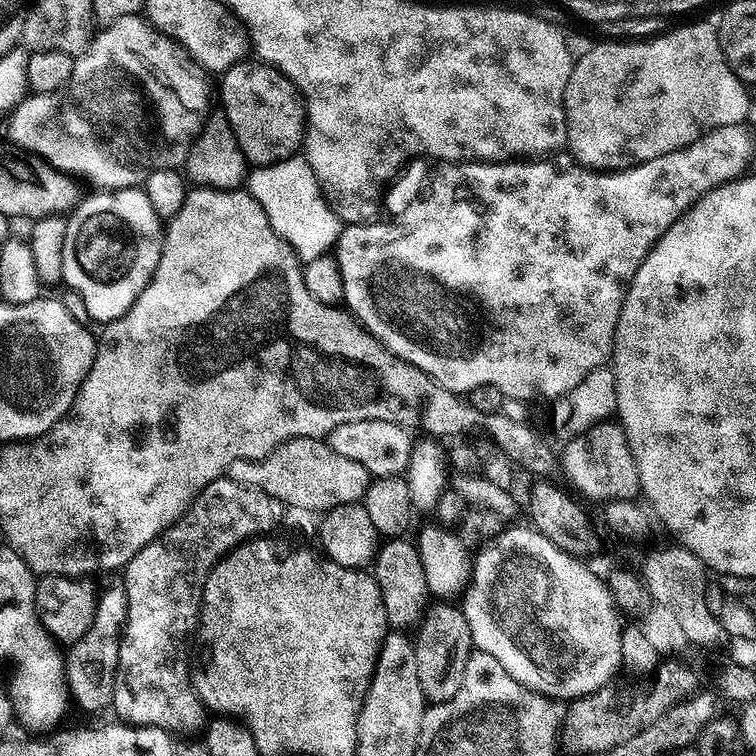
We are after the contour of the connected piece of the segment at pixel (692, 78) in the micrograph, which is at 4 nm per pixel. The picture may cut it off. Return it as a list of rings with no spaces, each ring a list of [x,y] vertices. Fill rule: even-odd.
[[[688,24],[685,28],[676,28],[649,44],[596,44],[584,57],[577,59],[572,65],[572,73],[566,82],[564,95],[564,117],[568,131],[567,151],[573,160],[584,168],[598,172],[618,172],[622,168],[633,168],[642,162],[650,162],[650,158],[662,158],[662,154],[670,154],[670,150],[682,150],[682,146],[690,146],[702,134],[714,130],[718,126],[730,126],[741,123],[748,112],[748,98],[744,94],[745,85],[730,70],[720,50],[720,38],[715,27],[708,24]]]

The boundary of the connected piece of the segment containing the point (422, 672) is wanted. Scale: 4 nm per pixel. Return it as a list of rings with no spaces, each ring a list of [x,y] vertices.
[[[452,602],[433,603],[414,632],[414,663],[418,665],[418,683],[425,701],[441,704],[458,694],[466,658],[473,650],[470,622],[466,622],[463,607]]]

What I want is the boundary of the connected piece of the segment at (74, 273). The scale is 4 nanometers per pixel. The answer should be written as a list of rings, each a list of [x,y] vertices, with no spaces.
[[[139,187],[100,190],[97,196],[81,199],[67,217],[66,238],[62,246],[63,283],[69,289],[78,292],[86,302],[86,310],[93,321],[107,322],[124,316],[130,306],[146,290],[154,270],[158,266],[158,258],[162,254],[165,229],[158,214],[154,214],[154,206],[150,206],[150,198]]]

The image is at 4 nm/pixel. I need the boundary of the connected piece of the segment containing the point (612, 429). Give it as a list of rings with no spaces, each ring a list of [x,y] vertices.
[[[619,423],[595,424],[590,431],[571,437],[567,442],[569,444],[565,446],[564,453],[561,456],[559,453],[558,468],[564,471],[569,484],[567,487],[573,493],[581,492],[586,499],[602,500],[601,502],[635,501],[641,495],[636,463],[630,454],[630,448]]]

